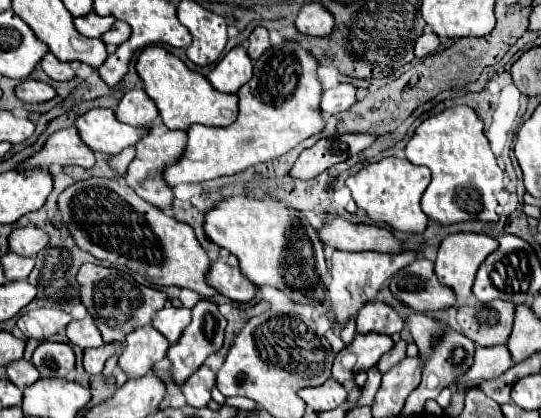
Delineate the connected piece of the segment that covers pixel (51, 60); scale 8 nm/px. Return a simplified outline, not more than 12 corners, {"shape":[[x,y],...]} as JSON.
{"shape":[[52,53],[40,61],[44,73],[54,81],[76,75],[78,61],[62,63]]}

